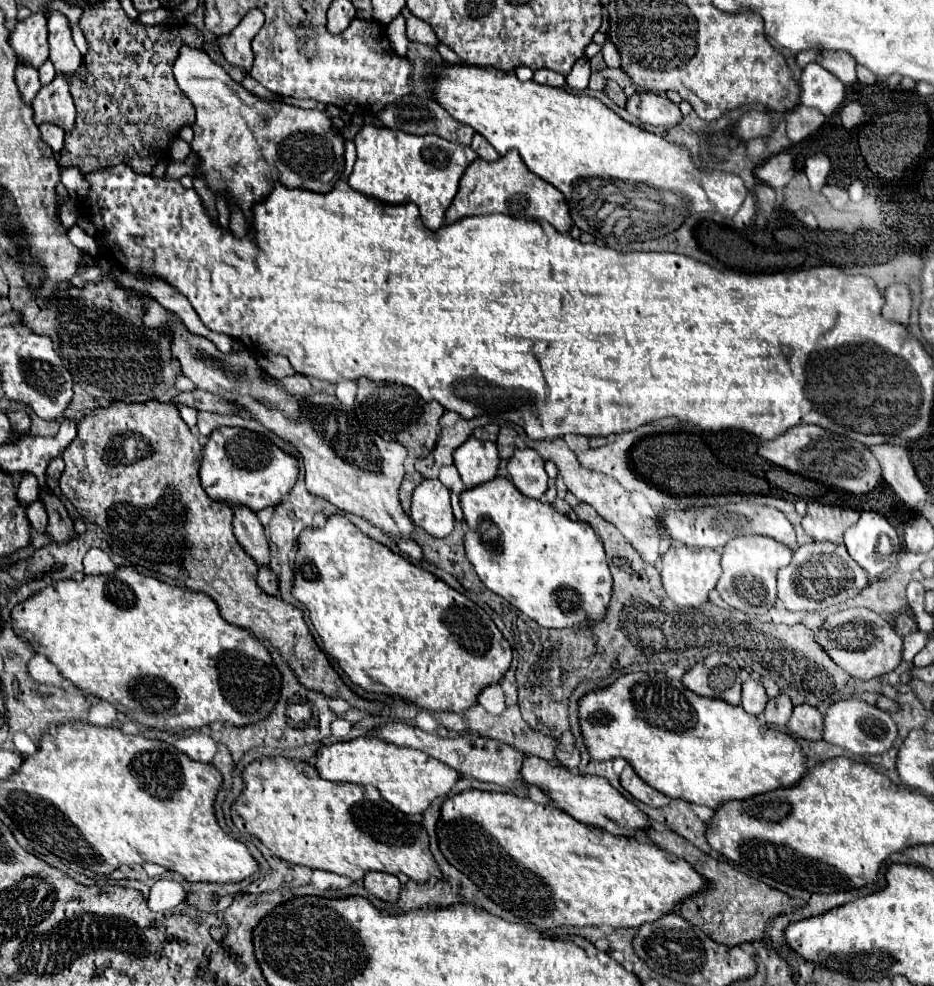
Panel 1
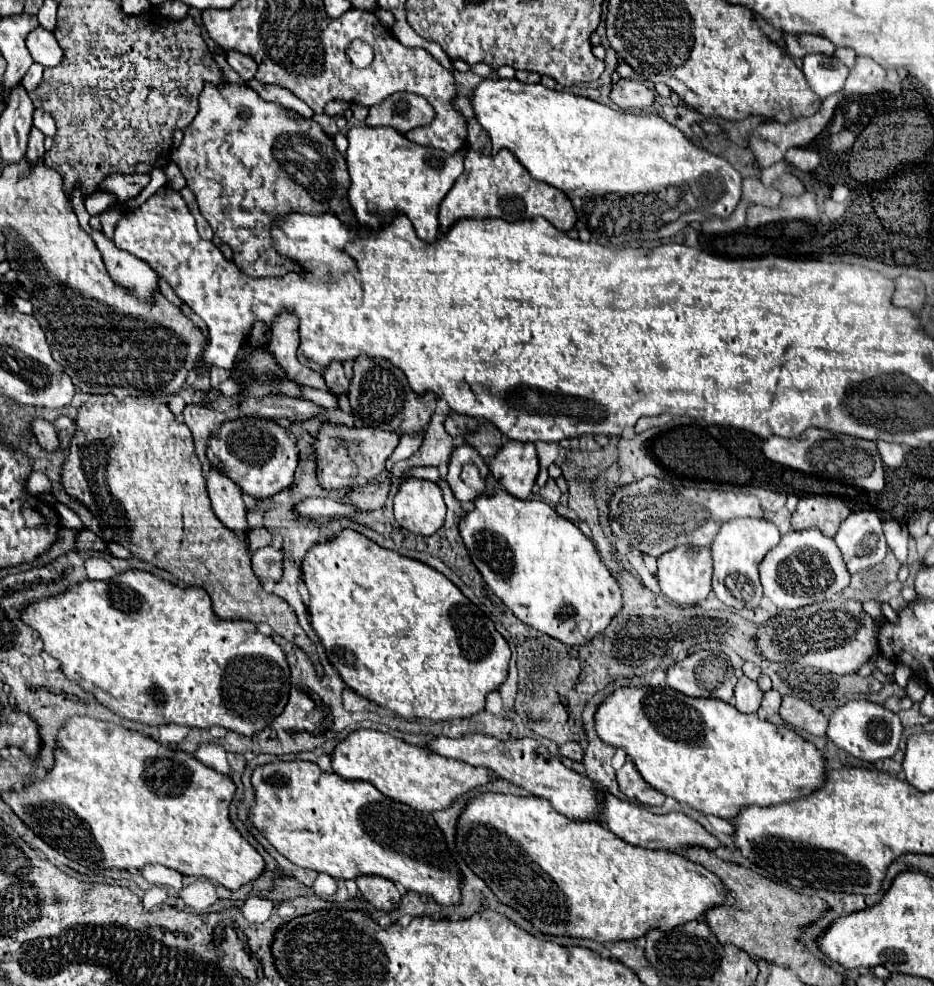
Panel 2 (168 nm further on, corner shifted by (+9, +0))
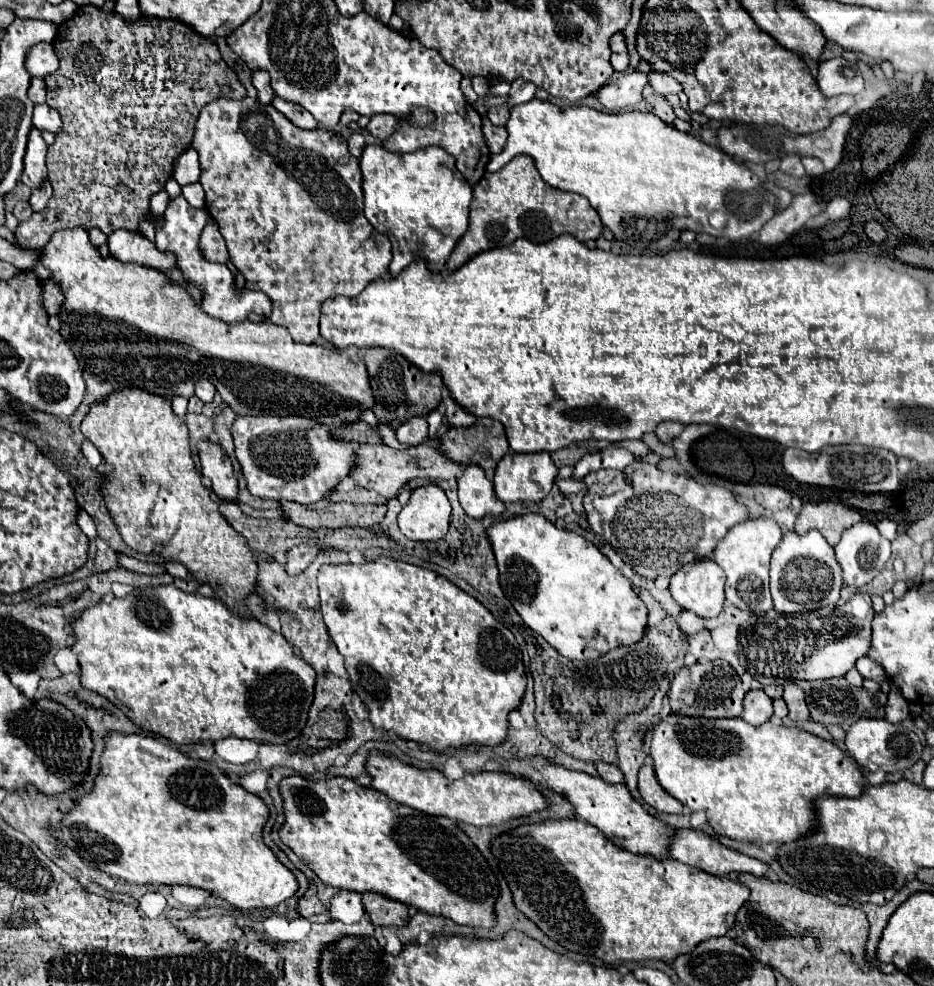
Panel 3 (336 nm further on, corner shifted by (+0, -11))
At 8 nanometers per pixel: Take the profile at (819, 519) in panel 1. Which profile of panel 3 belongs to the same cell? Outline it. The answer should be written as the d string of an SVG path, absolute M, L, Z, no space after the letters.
M818 502L804 504L796 520L796 534L806 534L808 530L820 530L830 546L836 546L842 538L842 532L862 521L859 511L840 502Z

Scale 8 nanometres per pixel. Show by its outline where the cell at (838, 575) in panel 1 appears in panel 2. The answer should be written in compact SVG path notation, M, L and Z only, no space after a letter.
M819 529L789 531L783 535L781 541L761 561L759 575L765 597L769 597L779 609L799 609L803 605L819 603L841 593L851 581L837 543L825 537Z

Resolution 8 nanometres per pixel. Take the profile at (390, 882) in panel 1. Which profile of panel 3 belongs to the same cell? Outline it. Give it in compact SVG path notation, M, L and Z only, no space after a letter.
M366 892L362 894L366 914L376 926L404 926L408 922L408 906L388 896Z

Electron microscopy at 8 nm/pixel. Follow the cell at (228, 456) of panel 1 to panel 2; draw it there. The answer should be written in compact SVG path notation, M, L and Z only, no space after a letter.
M245 417L223 423L219 433L209 443L207 457L223 473L227 473L227 477L231 477L247 495L255 499L273 497L275 493L287 489L295 479L299 463L297 445L289 429L265 417Z

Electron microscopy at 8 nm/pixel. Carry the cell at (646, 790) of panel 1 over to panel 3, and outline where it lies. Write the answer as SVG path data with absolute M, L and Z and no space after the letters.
M644 764L638 772L638 792L640 792L642 800L646 804L650 804L652 808L656 808L658 812L680 814L684 808L678 800L670 798L670 794L658 784L658 780L654 776L654 768L650 764Z

